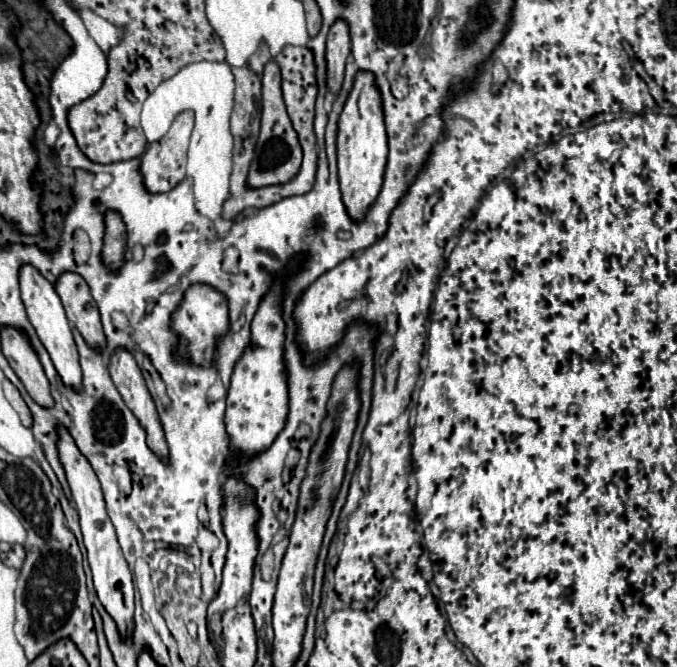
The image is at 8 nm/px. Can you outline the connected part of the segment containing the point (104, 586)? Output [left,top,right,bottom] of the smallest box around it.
[58,430,134,640]

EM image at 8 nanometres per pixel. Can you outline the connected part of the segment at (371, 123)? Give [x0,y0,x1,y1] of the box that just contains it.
[338,72,388,222]

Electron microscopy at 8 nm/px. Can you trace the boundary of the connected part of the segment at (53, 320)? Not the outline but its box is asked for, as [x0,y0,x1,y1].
[20,266,82,390]

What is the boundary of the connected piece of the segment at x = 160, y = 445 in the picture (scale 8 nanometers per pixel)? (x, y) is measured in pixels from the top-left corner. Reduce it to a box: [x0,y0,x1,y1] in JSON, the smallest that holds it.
[108,350,168,458]

